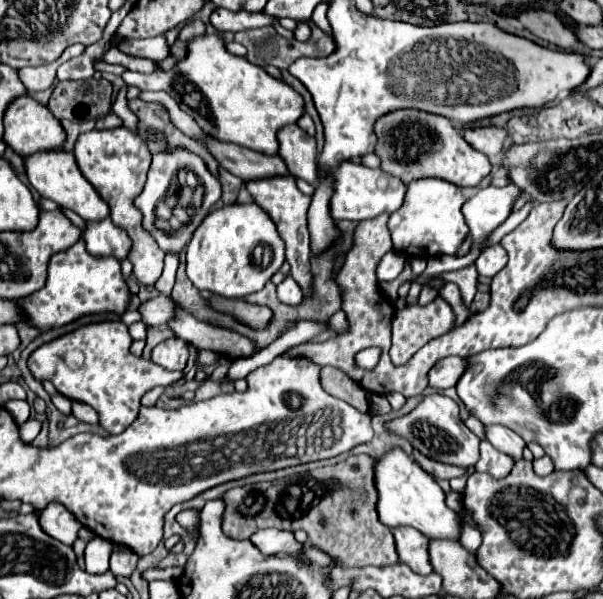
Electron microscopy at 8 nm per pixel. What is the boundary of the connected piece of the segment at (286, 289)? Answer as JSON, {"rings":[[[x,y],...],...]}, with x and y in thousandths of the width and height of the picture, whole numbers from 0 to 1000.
{"rings":[[[476,459],[476,462],[469,466],[469,472],[459,476],[459,496],[463,496],[469,506],[493,509],[493,506],[499,506],[502,489],[499,489],[499,479],[489,472],[489,466],[486,466],[483,459]]]}

